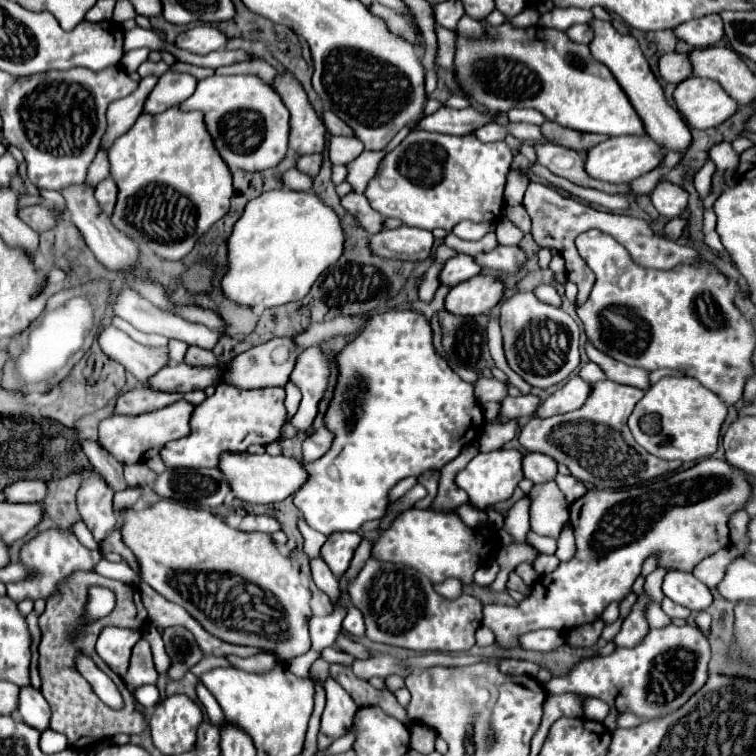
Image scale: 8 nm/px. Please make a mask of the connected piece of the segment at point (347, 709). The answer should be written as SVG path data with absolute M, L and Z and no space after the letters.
M327 679L325 693L327 693L327 705L321 715L321 733L337 739L351 729L357 705L335 679Z

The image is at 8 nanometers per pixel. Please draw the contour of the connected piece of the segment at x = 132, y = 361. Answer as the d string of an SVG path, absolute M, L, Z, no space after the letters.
M105 327L99 333L99 345L105 355L119 361L127 371L131 371L139 381L147 381L159 369L169 365L167 347L145 347L135 343L129 335L117 327Z

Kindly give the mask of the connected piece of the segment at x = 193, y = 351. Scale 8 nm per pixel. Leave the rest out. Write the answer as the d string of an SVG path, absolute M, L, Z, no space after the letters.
M191 345L187 349L185 363L193 365L193 367L211 367L211 365L217 365L217 357L213 355L213 351L207 351L207 349L201 349L201 347Z

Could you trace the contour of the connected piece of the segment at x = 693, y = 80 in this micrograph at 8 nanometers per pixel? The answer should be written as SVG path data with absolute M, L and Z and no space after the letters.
M689 77L677 85L675 103L695 129L717 127L737 111L733 97L729 97L717 81L703 77Z

